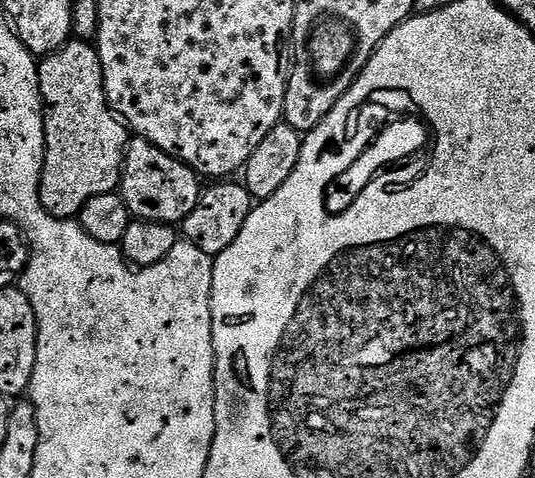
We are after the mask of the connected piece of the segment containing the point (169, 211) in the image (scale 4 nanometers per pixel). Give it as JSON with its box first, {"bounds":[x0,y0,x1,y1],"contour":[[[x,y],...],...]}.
{"bounds":[119,137,203,224],"contour":[[[137,137],[130,142],[125,155],[125,169],[121,173],[119,194],[133,219],[184,224],[187,213],[199,205],[202,190],[203,183],[197,172],[192,171],[183,161],[168,155],[146,139]]]}

